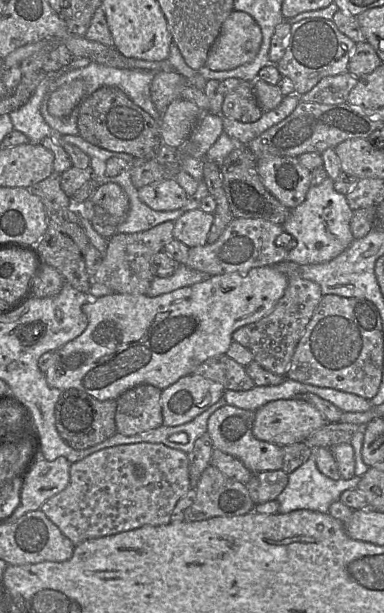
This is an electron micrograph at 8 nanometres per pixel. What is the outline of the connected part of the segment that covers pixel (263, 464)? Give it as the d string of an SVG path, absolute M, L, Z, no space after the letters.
M224 405L216 410L207 423L209 434L215 449L239 459L253 474L263 471L277 471L283 465L283 448L277 444L261 441L252 432L255 412Z

